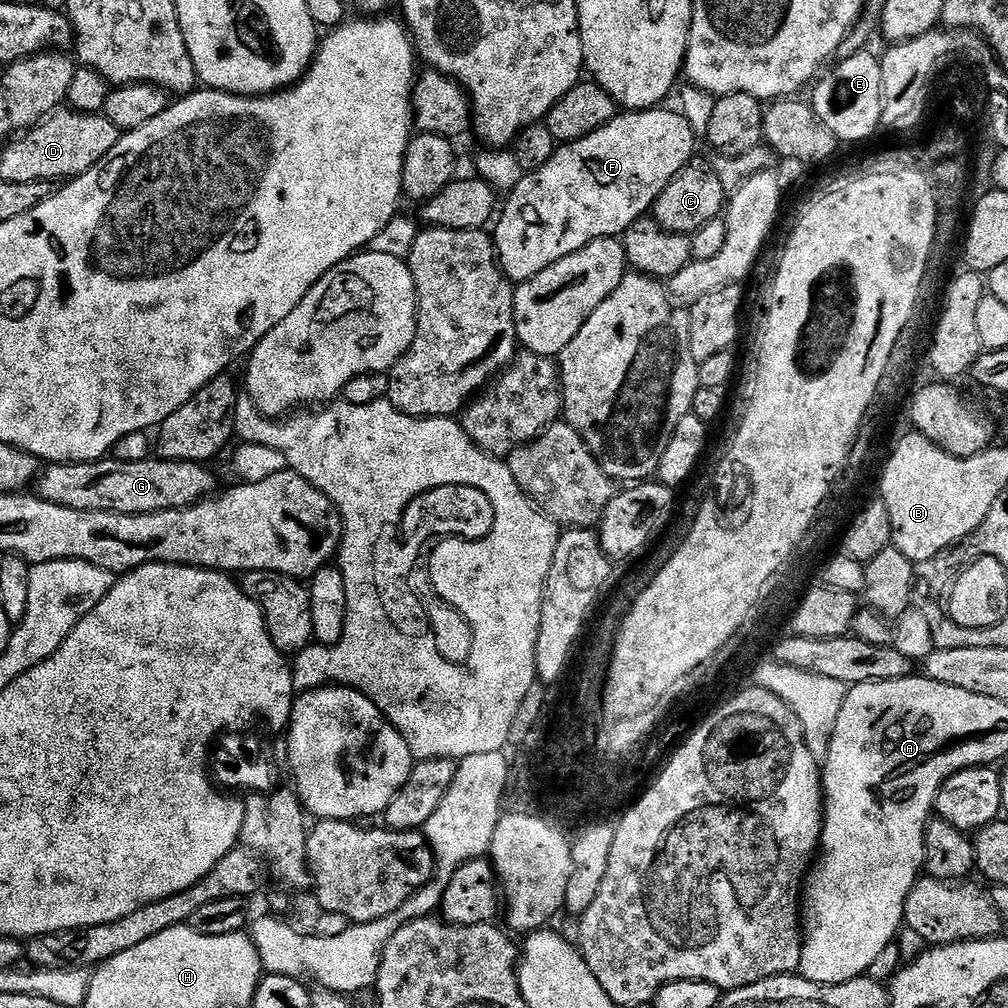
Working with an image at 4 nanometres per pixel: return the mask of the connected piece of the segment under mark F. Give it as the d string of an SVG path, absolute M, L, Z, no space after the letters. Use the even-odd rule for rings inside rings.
M657 106L621 111L609 124L602 126L602 130L594 130L594 134L575 140L573 144L559 145L554 158L537 172L524 175L516 189L507 193L505 200L508 201L505 204L503 201L499 209L494 239L505 276L516 284L525 284L534 274L542 274L546 266L554 266L554 262L582 250L582 246L590 242L623 237L631 224L651 213L662 190L666 190L669 182L697 155L696 136L697 129L686 122L683 112Z

